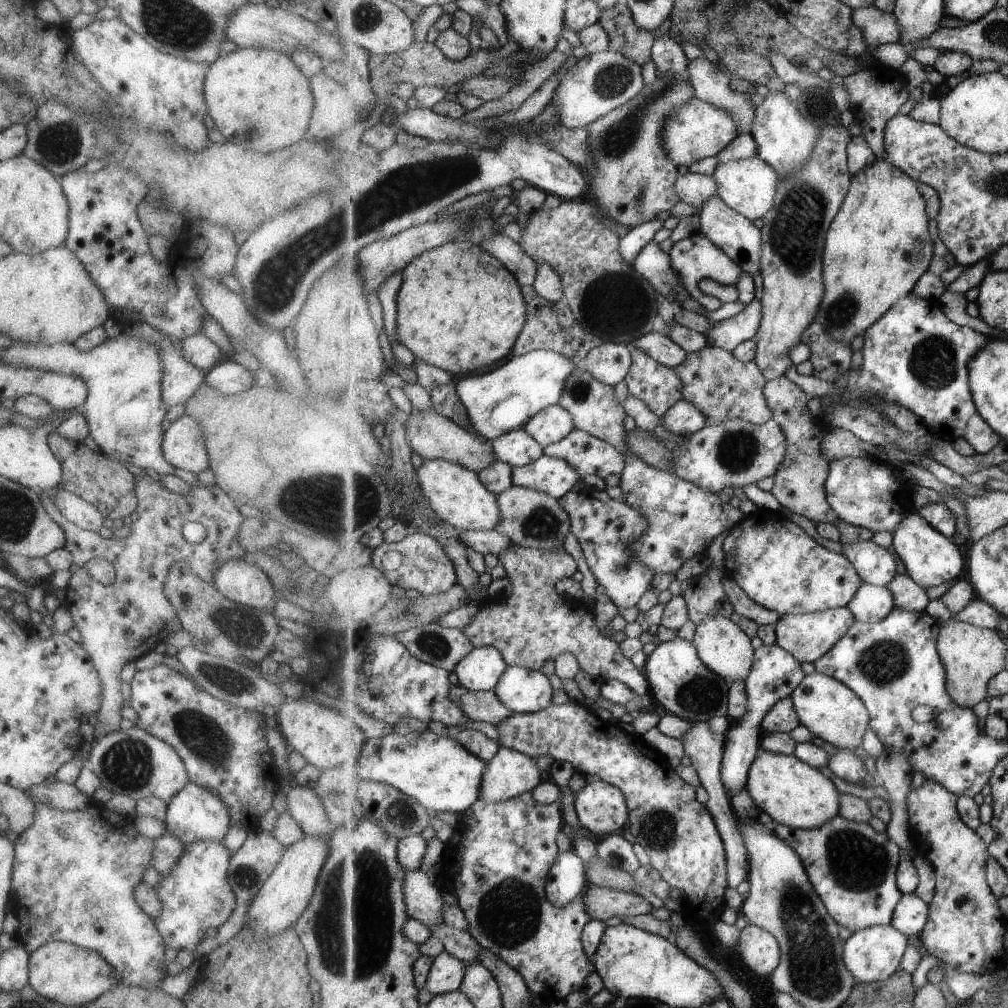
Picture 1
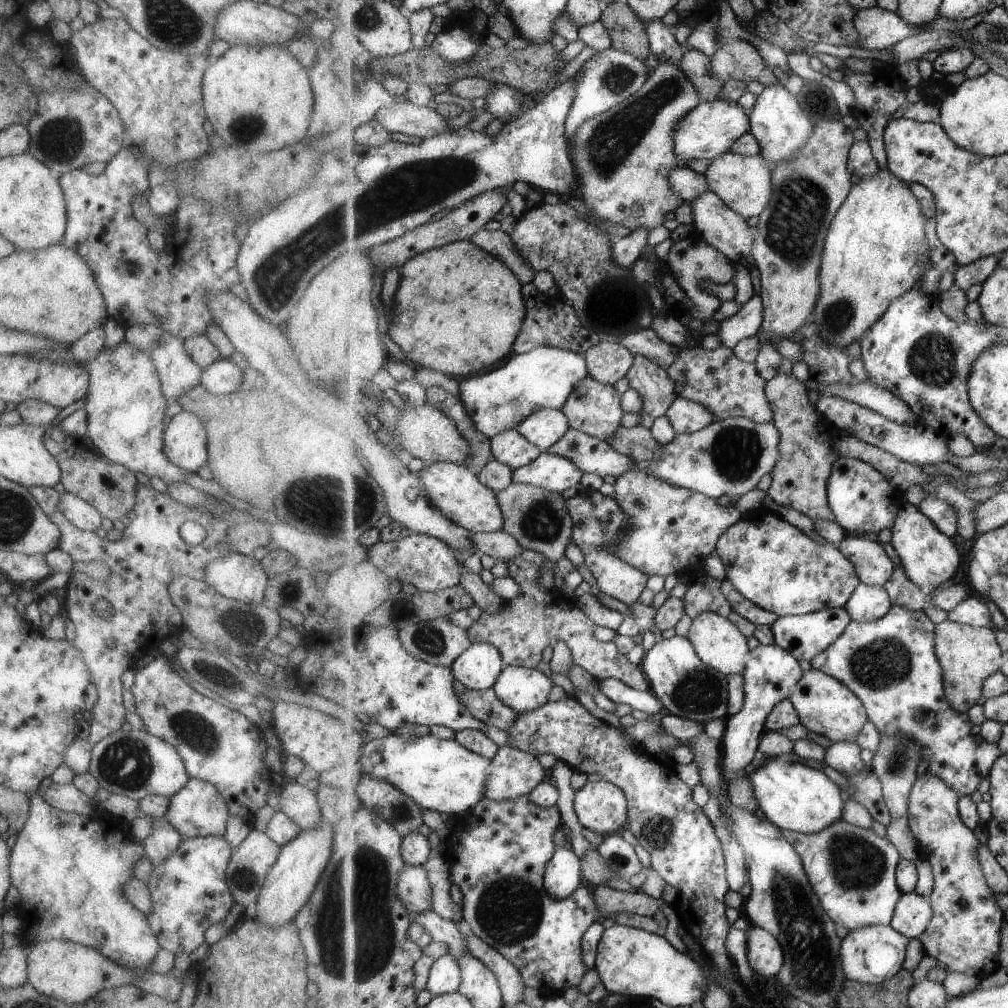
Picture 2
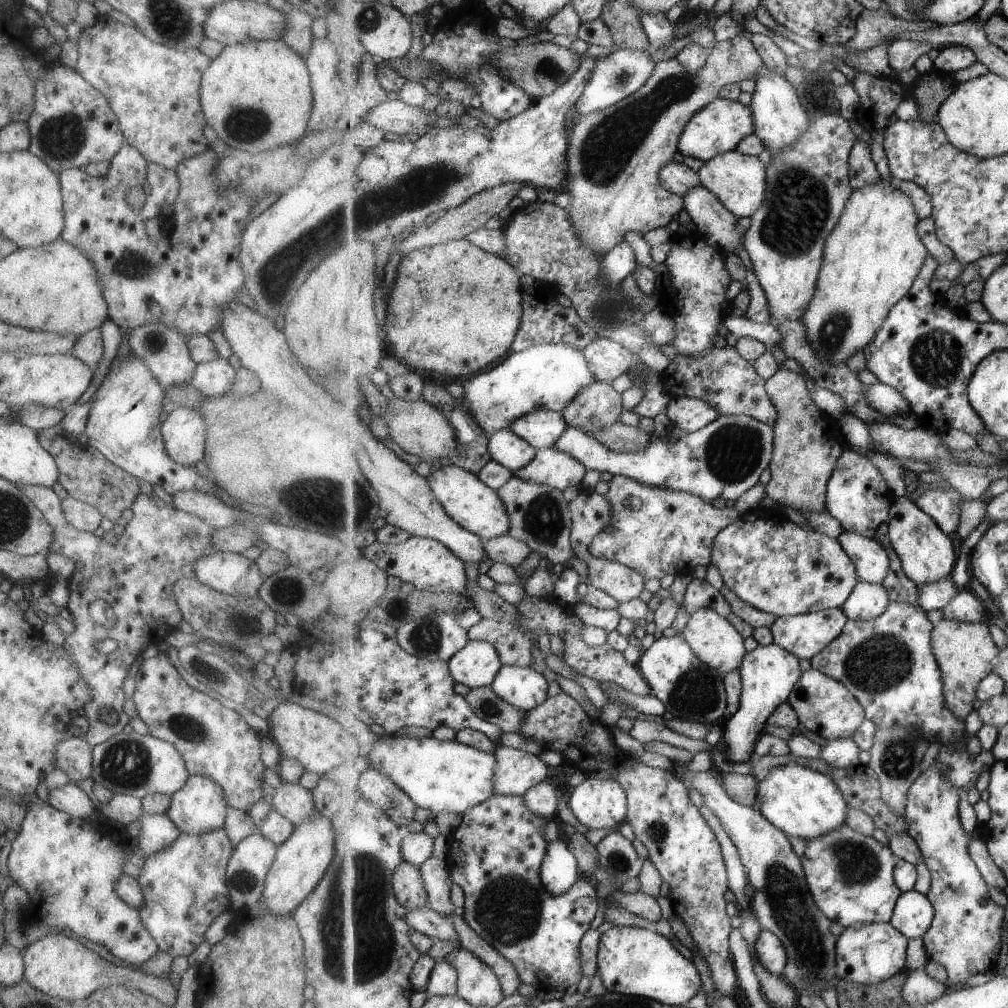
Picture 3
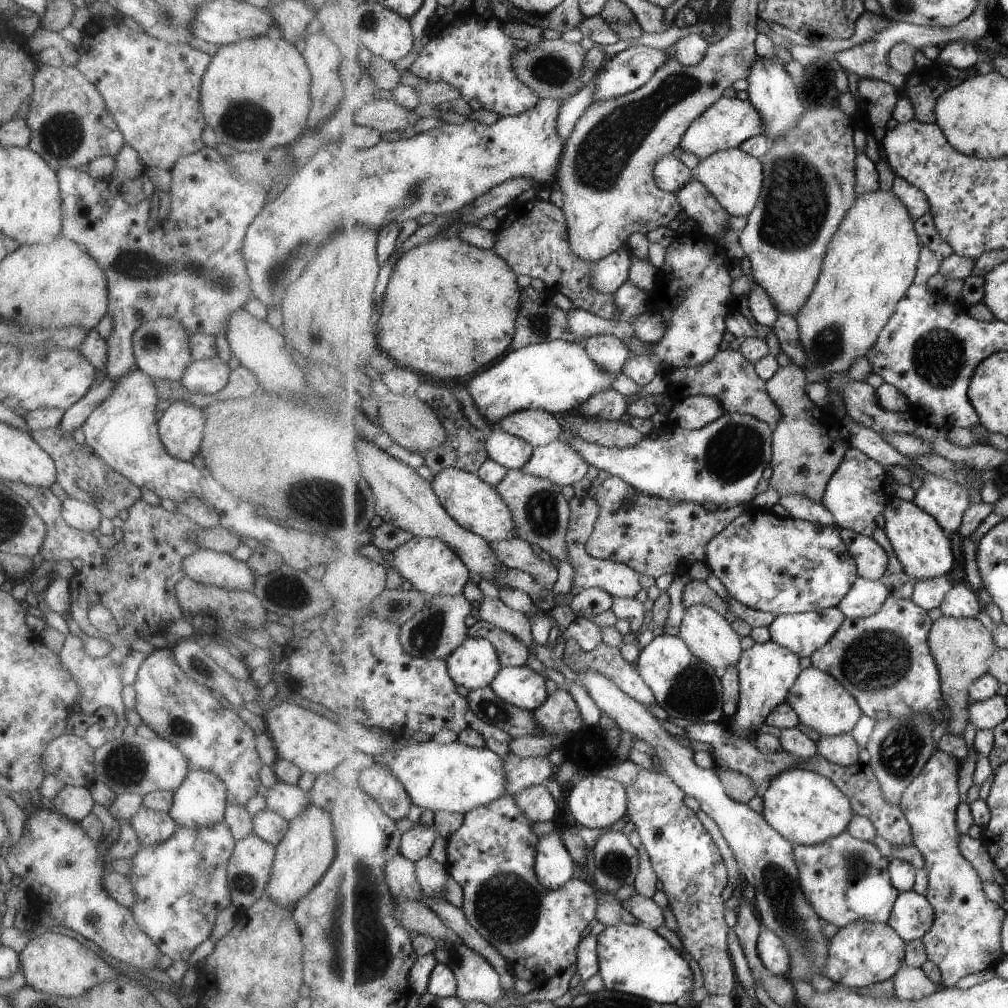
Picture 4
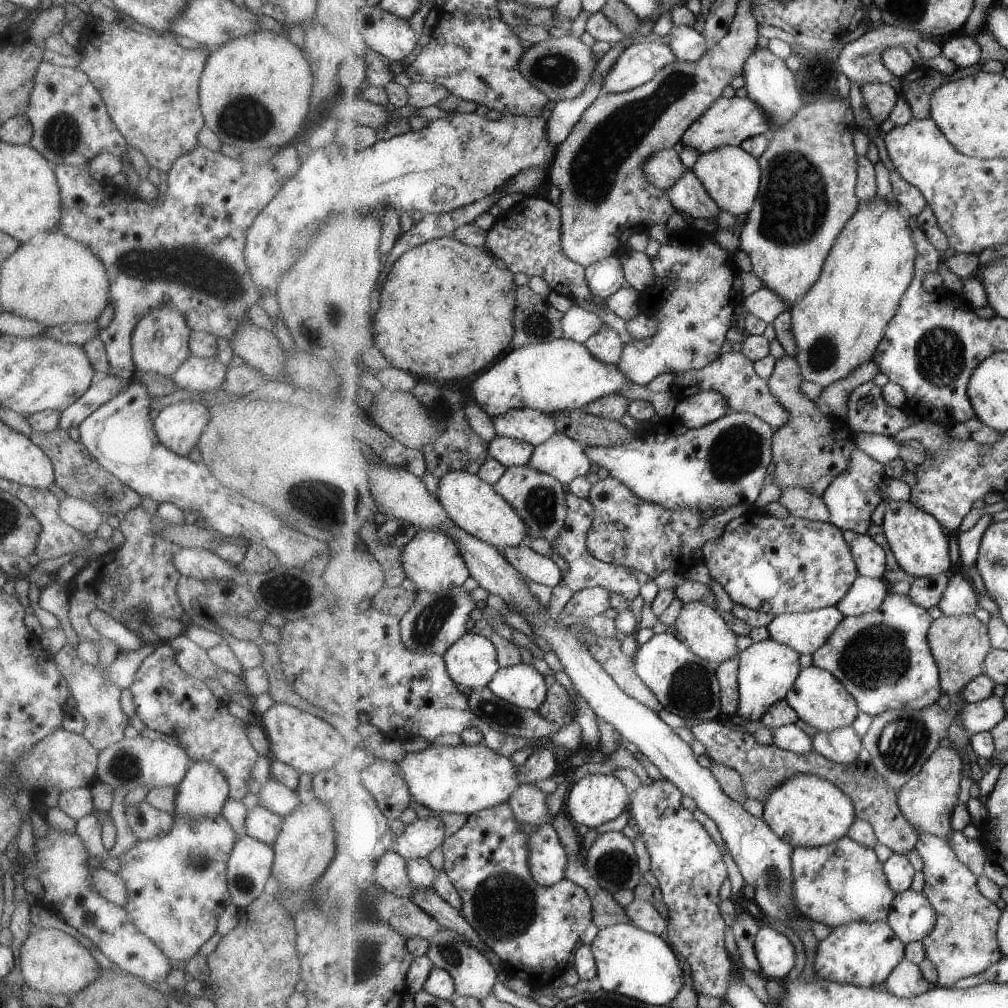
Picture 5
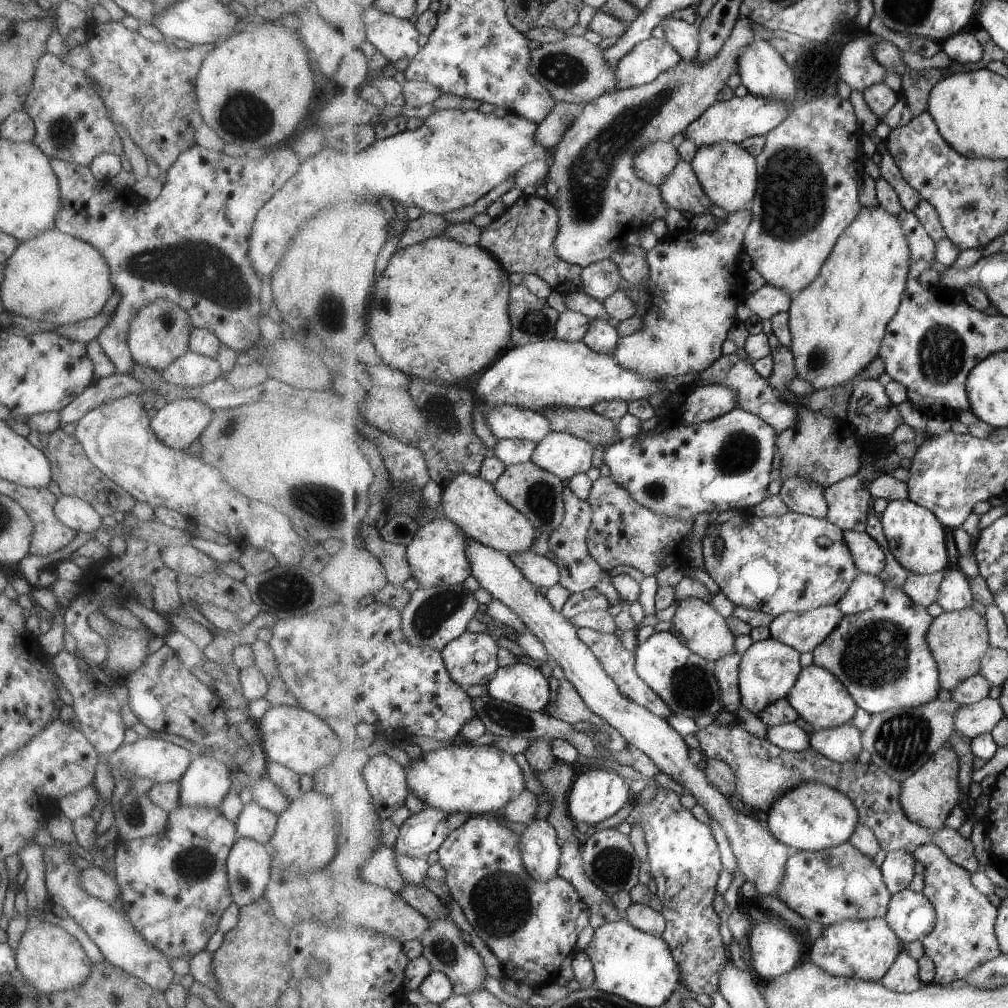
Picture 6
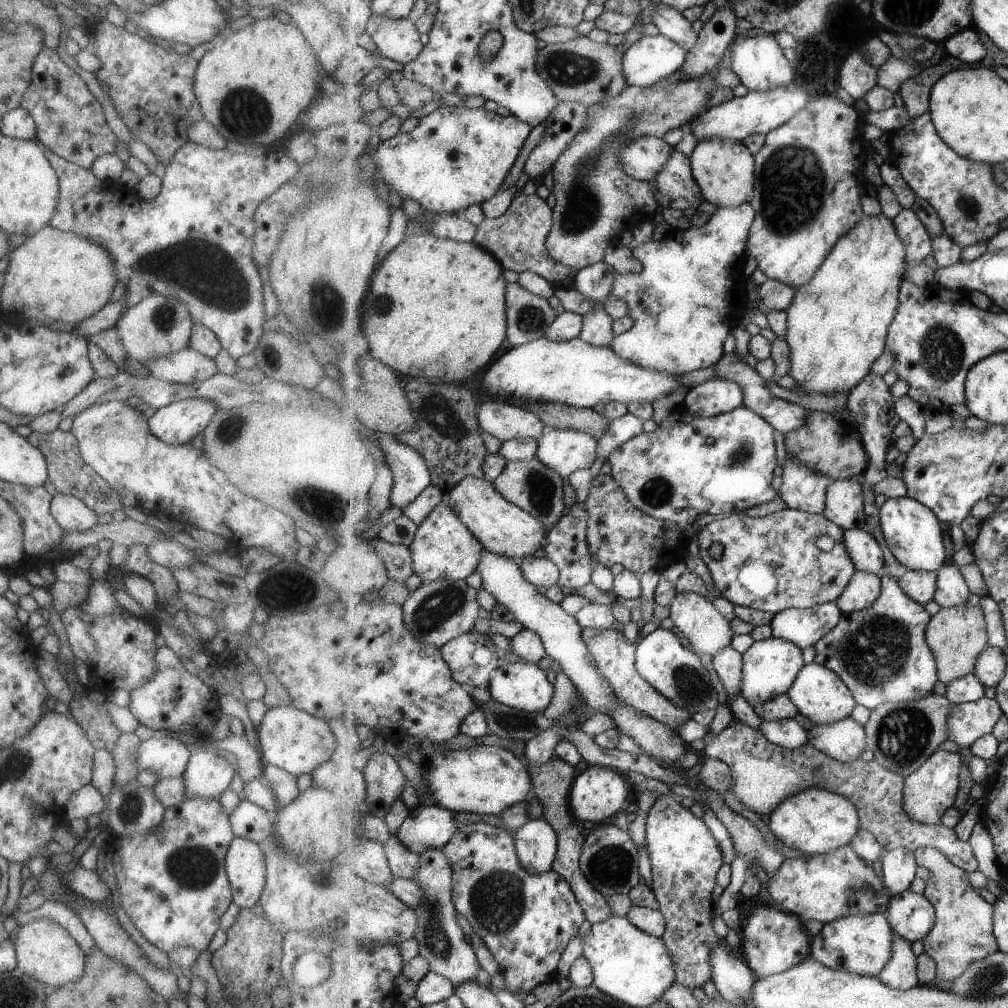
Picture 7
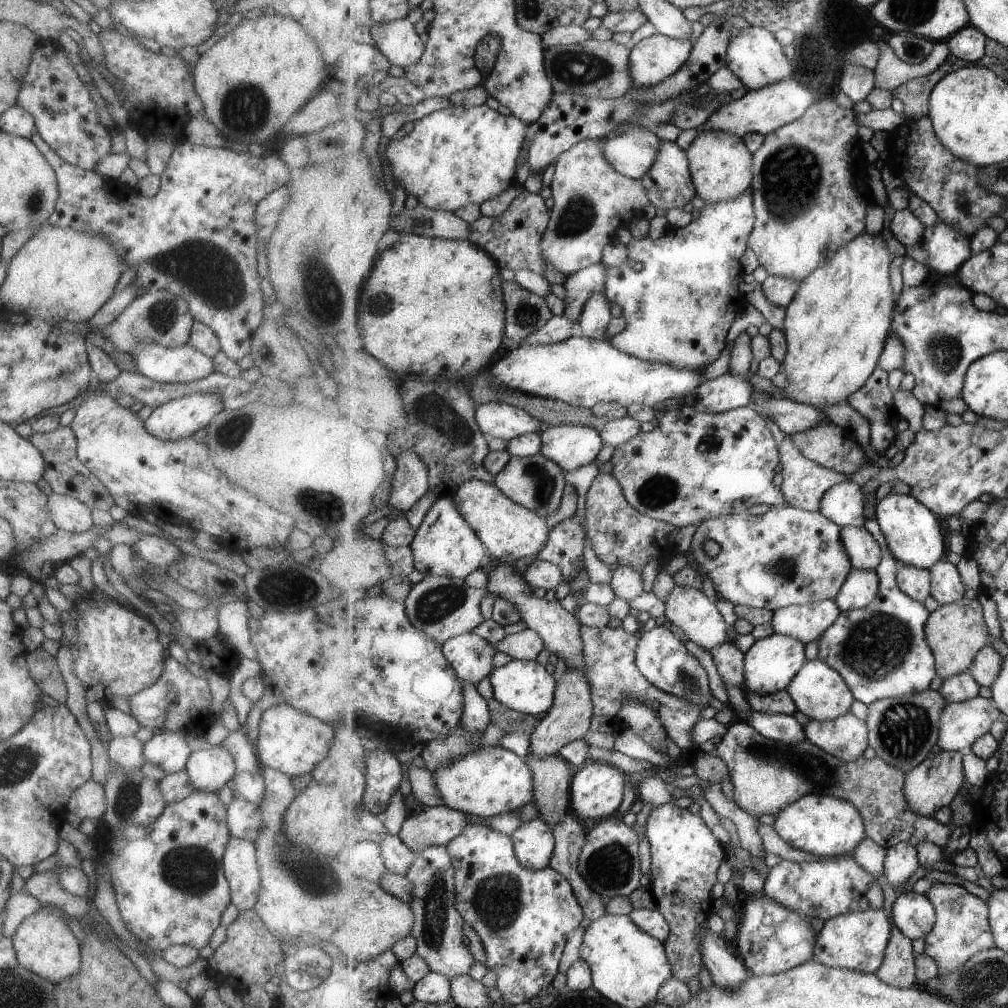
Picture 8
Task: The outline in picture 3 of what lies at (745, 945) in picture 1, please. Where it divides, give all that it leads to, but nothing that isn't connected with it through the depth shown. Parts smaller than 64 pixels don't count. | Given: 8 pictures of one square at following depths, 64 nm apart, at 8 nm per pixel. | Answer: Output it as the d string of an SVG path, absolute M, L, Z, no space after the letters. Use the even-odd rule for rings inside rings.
M763 929L755 942L755 956L761 962L761 966L771 974L782 976L789 957L784 942L770 930Z

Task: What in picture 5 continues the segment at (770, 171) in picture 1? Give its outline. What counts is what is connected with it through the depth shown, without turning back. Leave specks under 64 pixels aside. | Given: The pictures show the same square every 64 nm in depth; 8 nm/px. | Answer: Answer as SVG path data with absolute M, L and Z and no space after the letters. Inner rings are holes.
M722 146L720 149L698 155L692 168L695 174L704 182L705 188L715 199L715 202L725 212L735 217L751 212L756 204L757 195L761 188L761 166L758 158L749 154L739 146Z

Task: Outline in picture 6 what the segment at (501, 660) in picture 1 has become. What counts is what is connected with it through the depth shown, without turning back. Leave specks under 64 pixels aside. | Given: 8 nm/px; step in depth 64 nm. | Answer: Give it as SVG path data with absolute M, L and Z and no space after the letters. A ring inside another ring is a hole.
M465 631L442 650L453 680L462 687L488 685L500 669L497 639L489 632Z

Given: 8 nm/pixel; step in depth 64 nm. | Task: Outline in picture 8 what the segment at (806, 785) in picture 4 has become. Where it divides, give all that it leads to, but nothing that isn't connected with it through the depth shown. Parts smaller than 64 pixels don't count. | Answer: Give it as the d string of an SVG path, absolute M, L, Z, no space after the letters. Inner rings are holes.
M817 792L805 794L781 810L773 826L780 838L791 847L824 857L852 854L867 835L864 818L853 802Z

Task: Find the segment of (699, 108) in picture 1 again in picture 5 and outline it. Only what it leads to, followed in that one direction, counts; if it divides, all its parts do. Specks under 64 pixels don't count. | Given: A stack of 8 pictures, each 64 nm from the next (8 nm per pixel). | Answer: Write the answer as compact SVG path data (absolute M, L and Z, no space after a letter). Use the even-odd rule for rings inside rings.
M748 96L745 98L721 97L705 112L704 116L696 120L682 138L684 146L694 148L699 154L720 149L722 146L739 146L742 142L756 135L770 134L773 130L773 117L763 106L753 102Z

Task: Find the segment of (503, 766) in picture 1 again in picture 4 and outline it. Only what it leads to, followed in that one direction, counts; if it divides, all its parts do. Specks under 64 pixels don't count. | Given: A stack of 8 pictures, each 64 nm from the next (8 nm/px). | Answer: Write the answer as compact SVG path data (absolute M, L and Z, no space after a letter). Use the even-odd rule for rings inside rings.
M513 753L501 756L505 761L507 776L507 795L517 796L525 788L541 785L554 777L555 765L547 755L536 757L519 757Z

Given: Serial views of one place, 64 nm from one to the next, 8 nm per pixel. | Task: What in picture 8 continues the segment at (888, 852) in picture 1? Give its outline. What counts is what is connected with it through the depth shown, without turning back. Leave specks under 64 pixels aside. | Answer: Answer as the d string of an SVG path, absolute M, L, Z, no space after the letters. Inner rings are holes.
M853 853L825 857L822 861L799 863L783 860L779 866L768 870L764 892L783 906L788 906L789 910L797 910L807 918L819 918L823 922L831 921L840 914L880 909L889 900L888 891L879 886L876 876L869 874Z

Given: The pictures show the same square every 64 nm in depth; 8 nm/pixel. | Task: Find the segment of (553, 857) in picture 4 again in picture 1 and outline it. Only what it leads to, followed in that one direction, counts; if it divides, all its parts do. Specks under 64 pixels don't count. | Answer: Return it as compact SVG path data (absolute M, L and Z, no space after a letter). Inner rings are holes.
M572 849L557 854L549 870L546 891L555 906L571 904L581 892L589 887L586 862L581 860Z

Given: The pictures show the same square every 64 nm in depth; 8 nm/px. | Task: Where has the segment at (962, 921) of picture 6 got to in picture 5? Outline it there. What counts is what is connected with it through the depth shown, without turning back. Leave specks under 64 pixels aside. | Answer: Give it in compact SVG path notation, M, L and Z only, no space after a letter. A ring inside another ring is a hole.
M940 746L923 766L917 776L903 785L898 794L905 816L919 832L915 850L923 858L925 874L924 893L937 911L937 924L931 934L922 941L926 946L927 958L935 962L939 970L938 984L953 988L961 978L979 974L1003 958L999 929L1004 910L985 898L977 888L977 875L957 858L950 848L949 837L955 832L953 813L959 804L961 772L965 760L951 746Z

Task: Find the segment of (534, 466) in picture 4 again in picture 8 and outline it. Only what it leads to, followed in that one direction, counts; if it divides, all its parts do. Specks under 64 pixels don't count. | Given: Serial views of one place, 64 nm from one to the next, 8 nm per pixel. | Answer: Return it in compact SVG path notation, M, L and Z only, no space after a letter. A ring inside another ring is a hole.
M579 424L549 425L541 438L541 454L563 467L566 473L591 464L603 450L602 431L593 426Z

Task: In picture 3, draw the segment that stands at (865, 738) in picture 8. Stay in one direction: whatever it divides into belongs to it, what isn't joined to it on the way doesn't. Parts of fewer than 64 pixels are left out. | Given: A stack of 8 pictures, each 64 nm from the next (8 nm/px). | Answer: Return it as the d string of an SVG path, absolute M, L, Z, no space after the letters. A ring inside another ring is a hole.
M836 738L827 740L822 746L820 758L822 758L833 769L846 769L859 767L859 754L861 747L854 738Z

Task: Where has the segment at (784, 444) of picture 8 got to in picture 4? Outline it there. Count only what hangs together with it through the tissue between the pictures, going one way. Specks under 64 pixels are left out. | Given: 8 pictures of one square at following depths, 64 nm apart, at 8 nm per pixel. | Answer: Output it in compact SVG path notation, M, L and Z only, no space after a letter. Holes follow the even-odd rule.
M805 494L783 496L783 498L779 498L779 503L789 512L790 517L837 528L833 514L824 503L815 502L815 500L807 498Z

